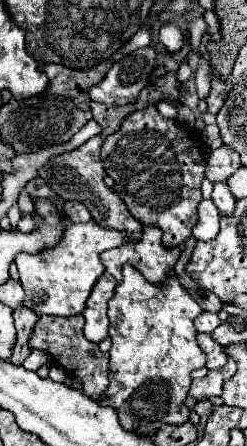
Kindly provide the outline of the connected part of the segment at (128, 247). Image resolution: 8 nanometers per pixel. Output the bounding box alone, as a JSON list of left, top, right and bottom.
[102,227,180,285]

